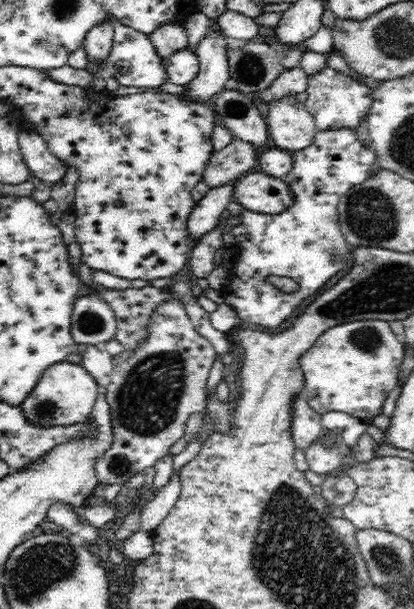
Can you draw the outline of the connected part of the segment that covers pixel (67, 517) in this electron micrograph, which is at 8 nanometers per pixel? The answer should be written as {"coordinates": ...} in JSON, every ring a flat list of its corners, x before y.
{"coordinates":[[58,501,58,504,50,505,45,520,59,525,64,532,72,533,74,540,80,539,84,544,89,543,94,546,98,539,98,528,92,526,90,522,86,523,85,518,78,516,69,503]]}

